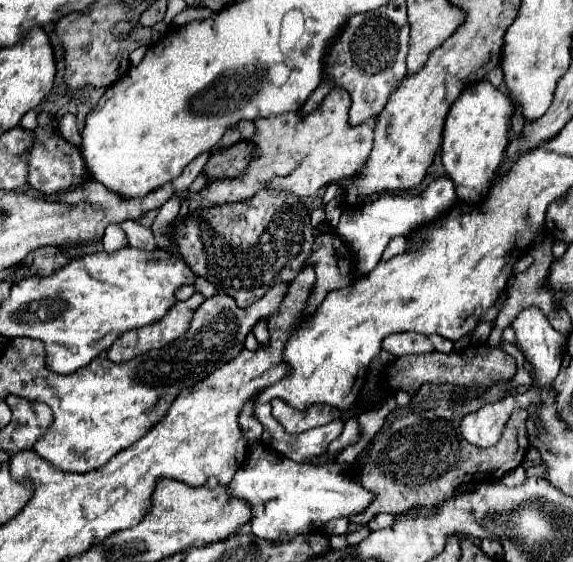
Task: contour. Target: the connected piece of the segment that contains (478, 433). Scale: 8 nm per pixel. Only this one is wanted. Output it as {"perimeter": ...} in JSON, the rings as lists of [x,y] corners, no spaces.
{"perimeter":[[[532,387],[526,393],[516,393],[510,397],[504,397],[496,403],[480,407],[476,413],[468,413],[462,423],[460,431],[462,437],[476,445],[476,447],[492,447],[502,437],[502,429],[514,409],[526,409],[530,403],[540,405],[538,391]]]}

